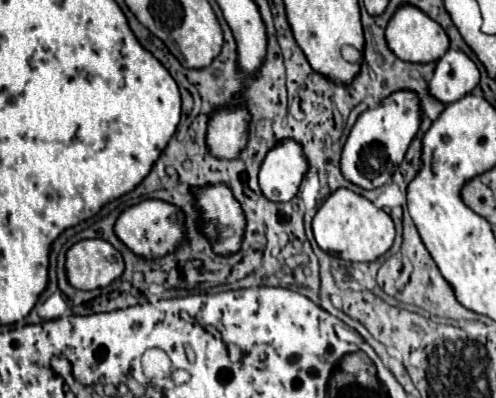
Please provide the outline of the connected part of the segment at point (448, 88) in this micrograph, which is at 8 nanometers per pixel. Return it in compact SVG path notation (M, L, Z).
M450 48L436 64L428 92L442 104L452 104L470 94L480 80L476 64L460 50Z

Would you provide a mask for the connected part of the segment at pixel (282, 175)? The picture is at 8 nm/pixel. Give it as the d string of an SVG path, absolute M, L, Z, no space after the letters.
M284 140L272 148L260 168L262 194L272 202L288 202L298 194L298 186L308 170L302 156L302 146L294 140Z

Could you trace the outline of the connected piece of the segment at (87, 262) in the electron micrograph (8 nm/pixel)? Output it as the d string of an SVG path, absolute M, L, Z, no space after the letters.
M80 240L66 252L66 276L78 290L104 288L122 272L122 256L106 240Z

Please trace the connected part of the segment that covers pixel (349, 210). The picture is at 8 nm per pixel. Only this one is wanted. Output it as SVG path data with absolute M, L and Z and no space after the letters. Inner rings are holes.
M340 188L326 198L314 216L312 230L318 246L324 252L336 254L348 262L372 262L380 258L386 250L390 250L396 234L394 222L384 210L346 188Z

